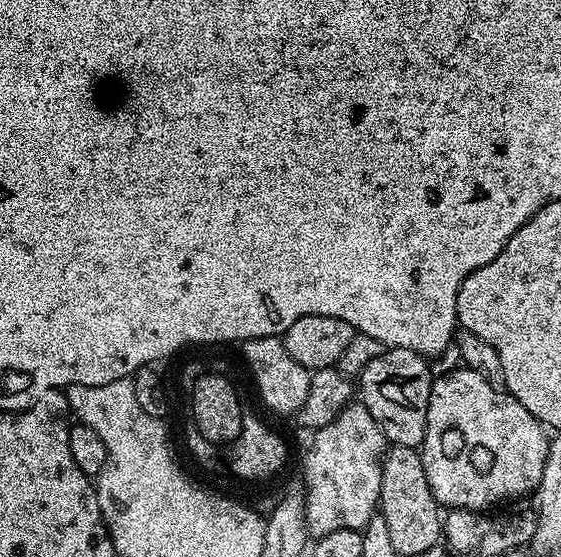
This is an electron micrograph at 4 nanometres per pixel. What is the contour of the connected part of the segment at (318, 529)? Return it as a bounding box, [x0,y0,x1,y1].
[303,403,389,539]

